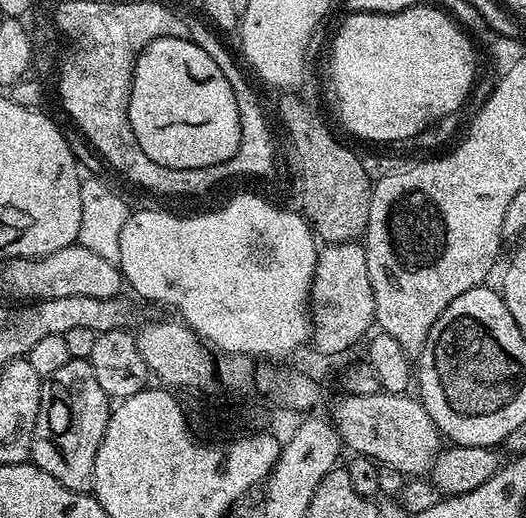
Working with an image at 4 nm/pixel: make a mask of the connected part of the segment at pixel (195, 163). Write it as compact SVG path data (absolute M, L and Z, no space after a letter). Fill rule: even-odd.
M191 37L182 38L159 38L154 40L149 46L144 47L144 51L138 56L136 67L132 73L132 91L128 97L128 115L130 116L130 128L134 132L134 140L138 140L138 148L154 160L154 164L162 164L166 168L194 169L210 168L212 165L222 164L230 160L238 151L240 121L238 120L238 106L234 100L234 89L226 80L225 73L215 64L210 51L204 51L198 42L193 42Z

